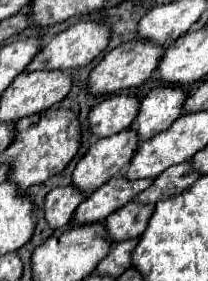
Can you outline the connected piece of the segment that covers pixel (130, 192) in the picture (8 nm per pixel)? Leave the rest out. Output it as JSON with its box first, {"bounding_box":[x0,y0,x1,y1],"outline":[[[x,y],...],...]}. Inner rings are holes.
{"bounding_box":[74,175,152,225],"outline":[[[116,175],[108,183],[104,183],[100,189],[96,189],[76,209],[74,221],[80,225],[92,223],[92,221],[94,223],[104,221],[110,213],[114,213],[116,209],[130,203],[132,197],[136,197],[136,193],[142,193],[144,189],[148,189],[150,183],[152,183],[152,179],[134,179],[132,181],[124,175]]]}

